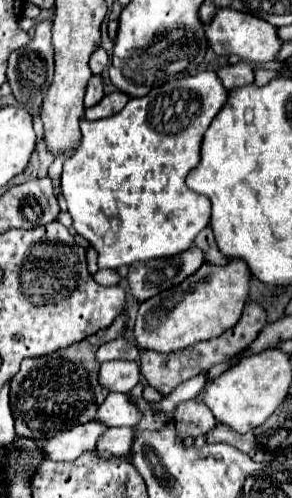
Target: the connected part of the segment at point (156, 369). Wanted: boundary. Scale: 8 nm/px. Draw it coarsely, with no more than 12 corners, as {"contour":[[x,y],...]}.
{"contour":[[258,302],[218,338],[160,354],[142,350],[144,380],[162,396],[248,348],[266,326]]}

